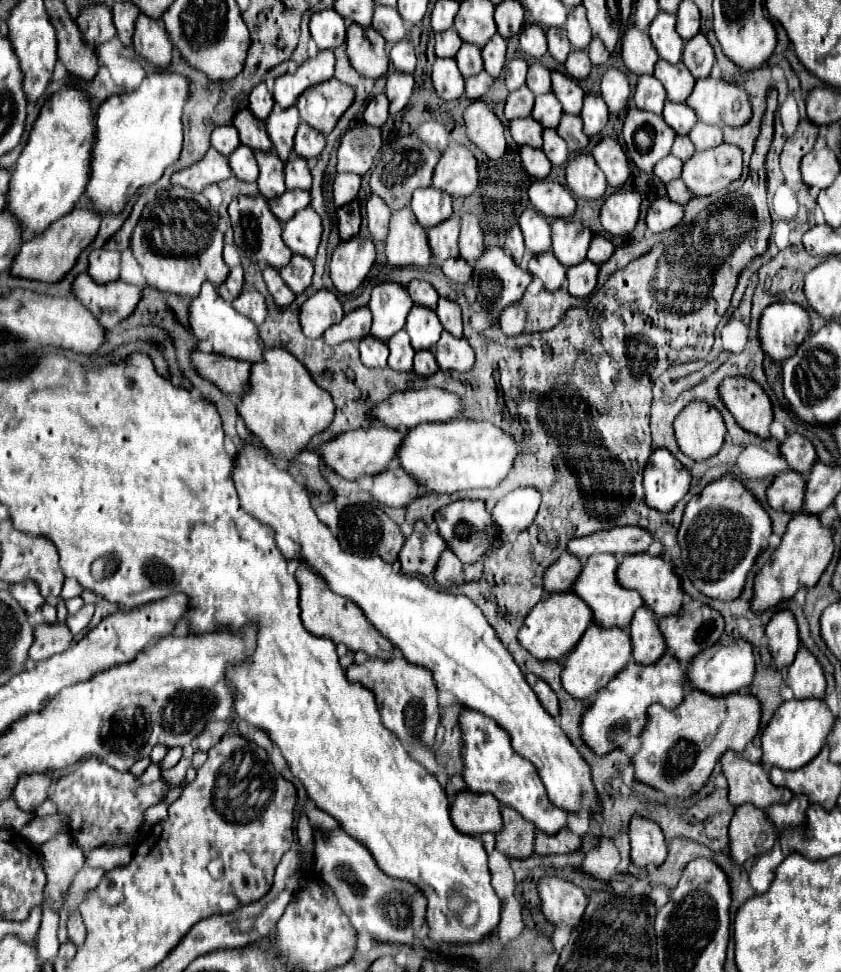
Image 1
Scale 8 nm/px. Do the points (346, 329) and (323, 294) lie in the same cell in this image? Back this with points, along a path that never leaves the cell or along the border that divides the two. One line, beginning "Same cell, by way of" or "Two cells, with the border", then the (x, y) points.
Two cells, with the border (323, 338), (324, 333), (328, 330), (328, 327), (331, 327), (332, 325), (339, 323), (342, 320), (342, 317), (344, 317), (345, 315)

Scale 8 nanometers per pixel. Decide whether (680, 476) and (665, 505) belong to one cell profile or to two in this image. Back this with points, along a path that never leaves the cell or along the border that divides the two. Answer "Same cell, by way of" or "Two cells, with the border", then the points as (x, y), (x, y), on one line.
Same cell, by way of (672, 492)

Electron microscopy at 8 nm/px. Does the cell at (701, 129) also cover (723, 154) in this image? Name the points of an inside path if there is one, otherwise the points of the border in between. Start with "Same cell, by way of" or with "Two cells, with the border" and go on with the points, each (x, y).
Two cells, with the border (697, 150), (704, 151), (704, 149), (709, 149), (710, 147), (717, 147), (718, 145), (721, 145), (724, 142)

